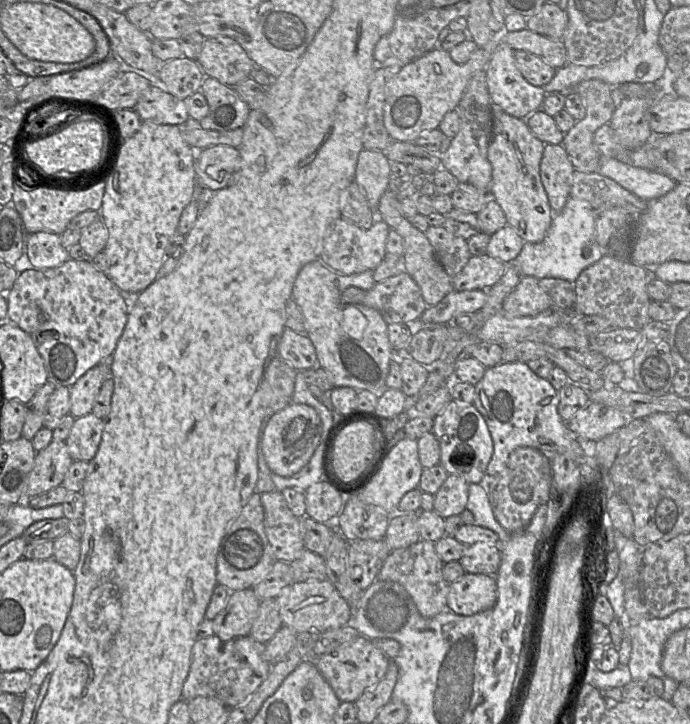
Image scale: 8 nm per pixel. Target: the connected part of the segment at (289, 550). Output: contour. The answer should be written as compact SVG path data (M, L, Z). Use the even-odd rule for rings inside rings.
M280 491L260 495L264 528L275 561L291 563L305 550L302 520L292 513Z

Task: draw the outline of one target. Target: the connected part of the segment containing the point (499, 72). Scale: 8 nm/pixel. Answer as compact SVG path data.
M502 42L491 56L485 71L487 86L491 100L511 116L526 119L535 111L541 109L546 92L543 87L530 84L517 68L514 49Z

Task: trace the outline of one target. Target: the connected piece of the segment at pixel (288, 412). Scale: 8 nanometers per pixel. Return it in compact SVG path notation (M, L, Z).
M290 403L267 421L260 439L260 448L272 473L291 477L312 458L322 434L321 419L314 408L306 404Z

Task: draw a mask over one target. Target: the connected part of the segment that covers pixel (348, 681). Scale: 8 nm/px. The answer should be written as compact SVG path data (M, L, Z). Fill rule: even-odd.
M359 635L355 640L352 640L342 645L341 647L338 647L332 652L320 658L314 658L315 666L317 667L321 675L325 678L325 680L329 683L329 685L332 687L332 689L334 690L335 694L337 695L337 697L340 699L341 702L356 702L367 689L377 684L385 676L387 672L390 659L388 659L388 657L386 657L385 654L373 644L371 639L389 639L389 638L368 638L363 635Z

